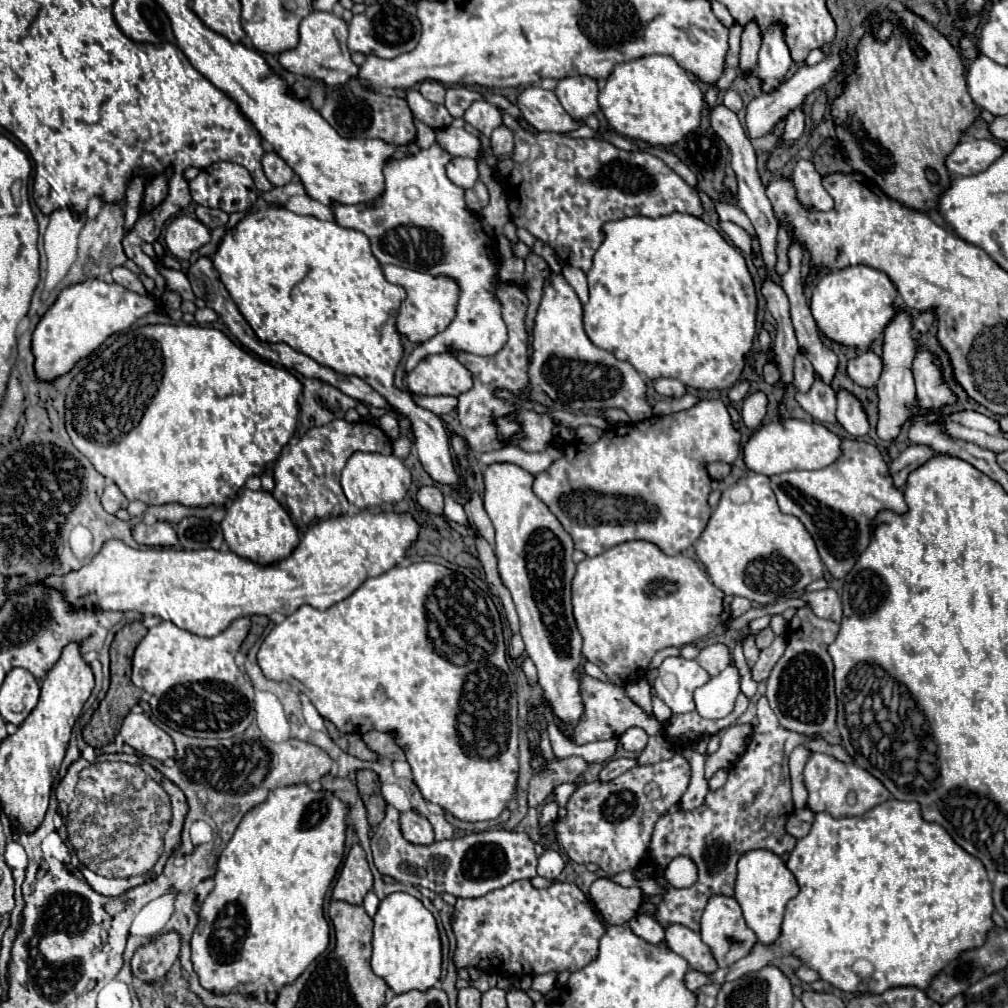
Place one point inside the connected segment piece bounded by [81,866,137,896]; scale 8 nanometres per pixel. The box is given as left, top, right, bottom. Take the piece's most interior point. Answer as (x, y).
(109, 886)

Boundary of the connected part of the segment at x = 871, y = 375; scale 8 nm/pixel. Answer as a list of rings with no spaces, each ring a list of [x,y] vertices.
[[[871,348],[865,350],[863,354],[855,356],[853,360],[849,360],[847,364],[847,374],[849,378],[863,386],[863,388],[875,388],[877,386],[877,380],[881,378],[881,356],[875,354]]]

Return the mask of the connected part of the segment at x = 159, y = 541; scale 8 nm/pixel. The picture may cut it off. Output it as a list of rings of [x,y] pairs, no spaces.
[[[139,522],[133,526],[131,534],[139,544],[145,544],[145,546],[175,546],[177,544],[175,528],[169,522],[155,522],[151,526],[145,522]]]

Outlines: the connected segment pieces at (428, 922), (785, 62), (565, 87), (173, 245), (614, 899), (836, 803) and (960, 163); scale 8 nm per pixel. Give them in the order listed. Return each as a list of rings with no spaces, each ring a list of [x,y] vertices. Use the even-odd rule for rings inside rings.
[[[395,892],[387,896],[373,916],[373,954],[371,968],[395,992],[421,990],[427,992],[441,978],[441,938],[433,914],[413,896]]]
[[[771,24],[763,34],[759,50],[759,74],[763,80],[763,92],[771,92],[781,84],[781,78],[791,66],[791,54],[785,44],[785,32],[781,24]]]
[[[567,76],[559,80],[555,94],[561,106],[579,122],[583,122],[589,114],[595,114],[599,110],[599,86],[597,80],[589,76]]]
[[[177,216],[165,228],[165,244],[179,260],[189,260],[193,252],[211,240],[209,230],[195,218]]]
[[[595,880],[591,886],[591,900],[597,914],[607,924],[625,924],[641,908],[643,892],[639,888],[621,888],[613,880]]]
[[[811,752],[805,770],[803,770],[803,784],[809,792],[807,808],[813,812],[827,812],[833,818],[845,818],[845,816],[861,816],[867,810],[871,810],[877,804],[883,804],[891,798],[887,788],[873,778],[863,768],[857,768],[857,764],[845,764],[839,762],[833,756]]]
[[[964,135],[953,152],[947,156],[947,168],[953,176],[973,176],[977,172],[983,172],[1005,152],[1005,148],[995,140],[978,140]]]

